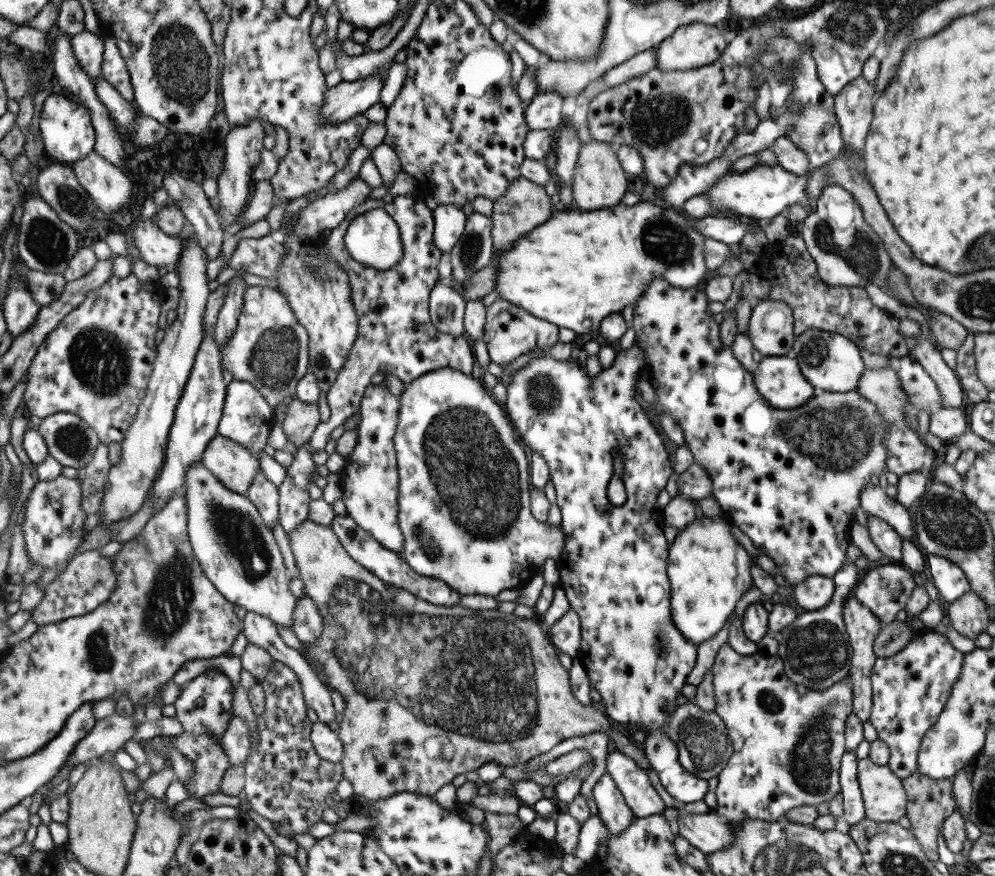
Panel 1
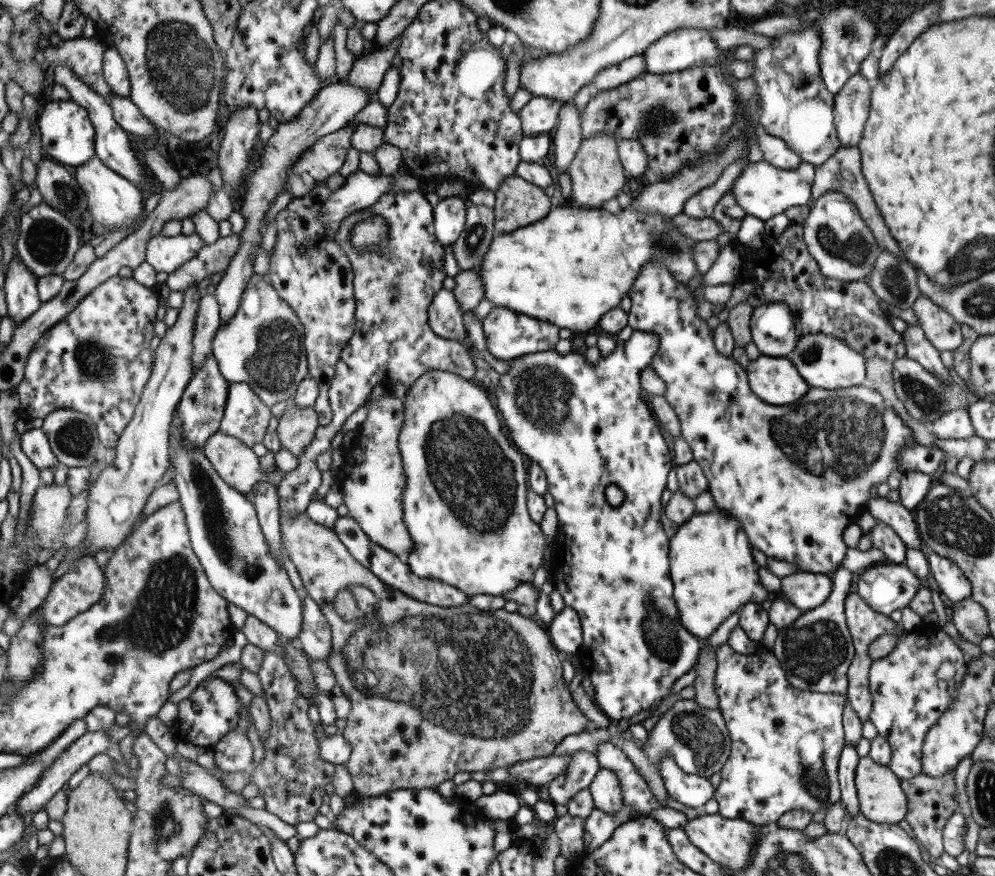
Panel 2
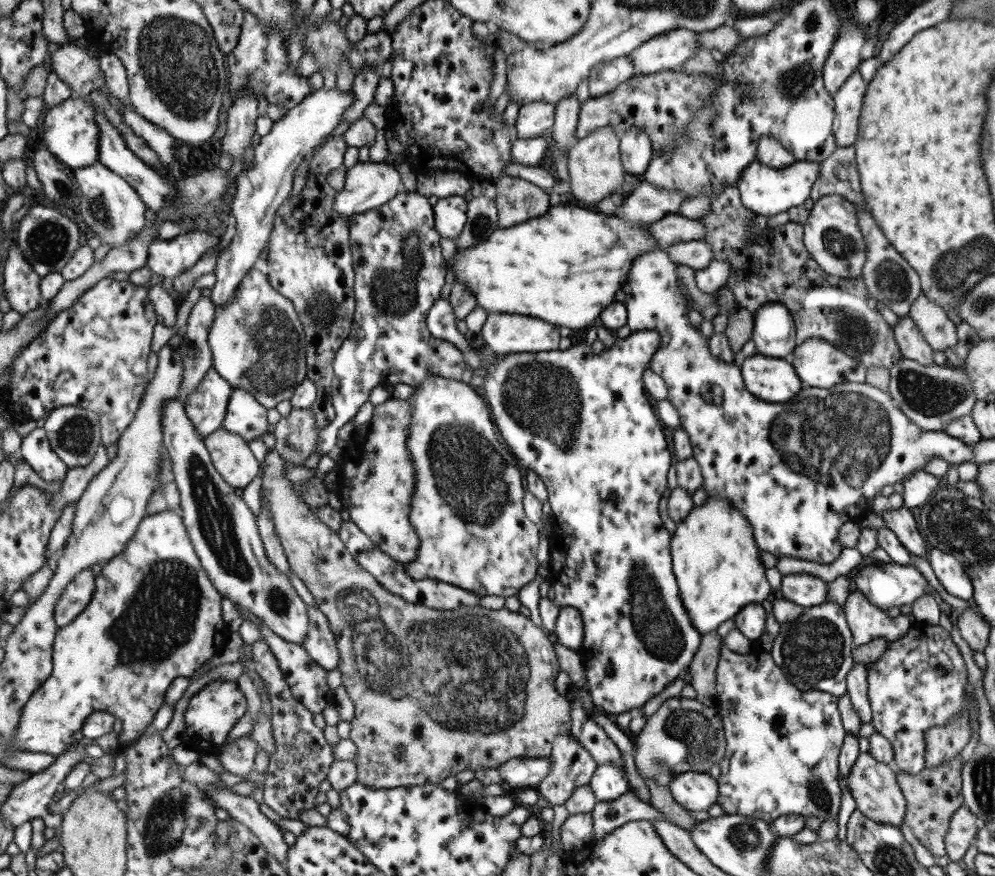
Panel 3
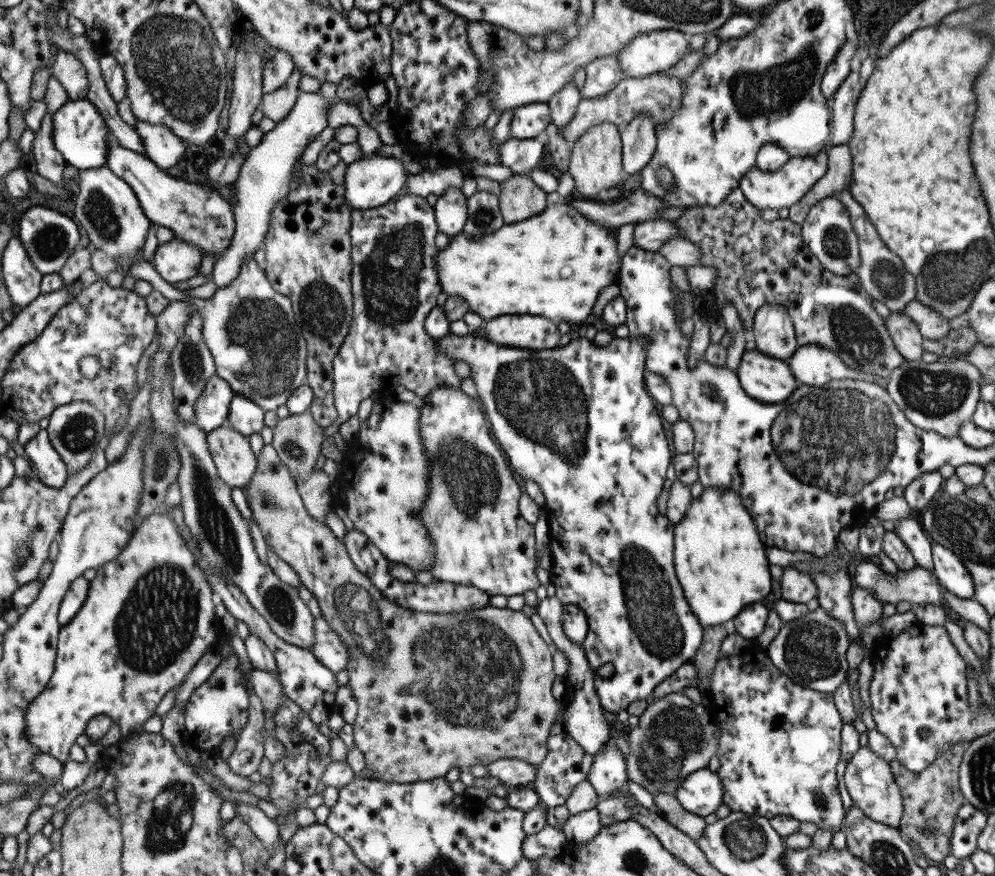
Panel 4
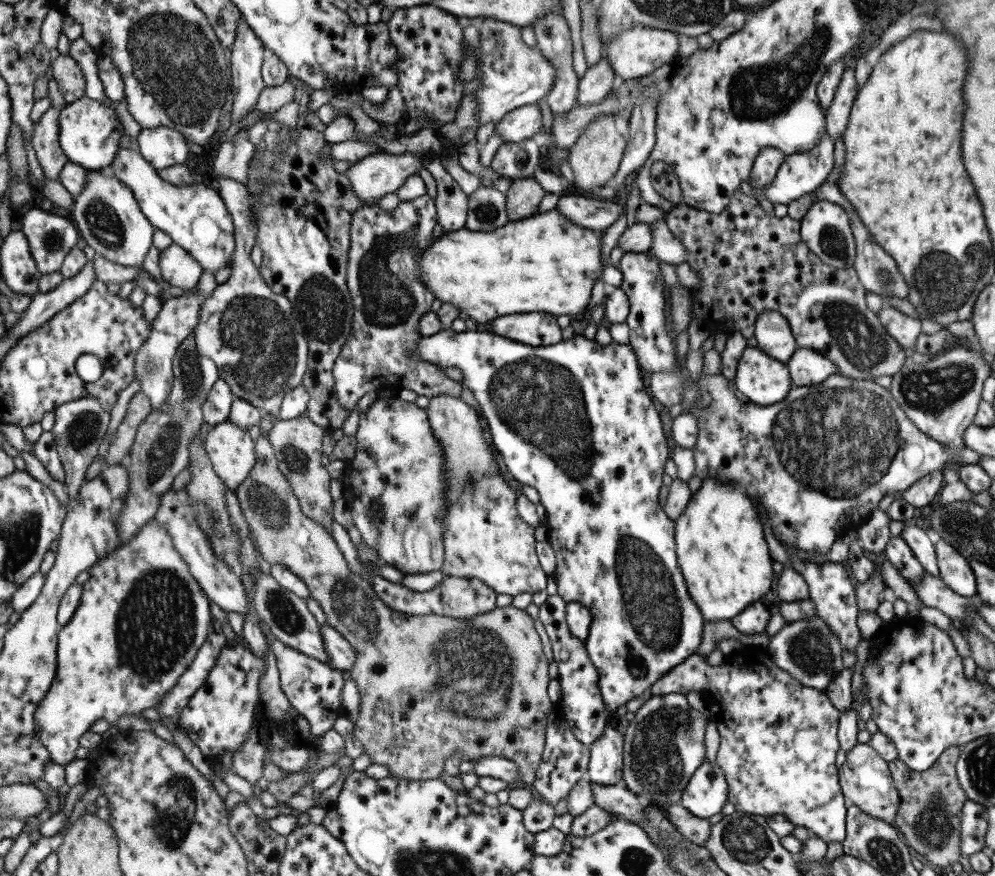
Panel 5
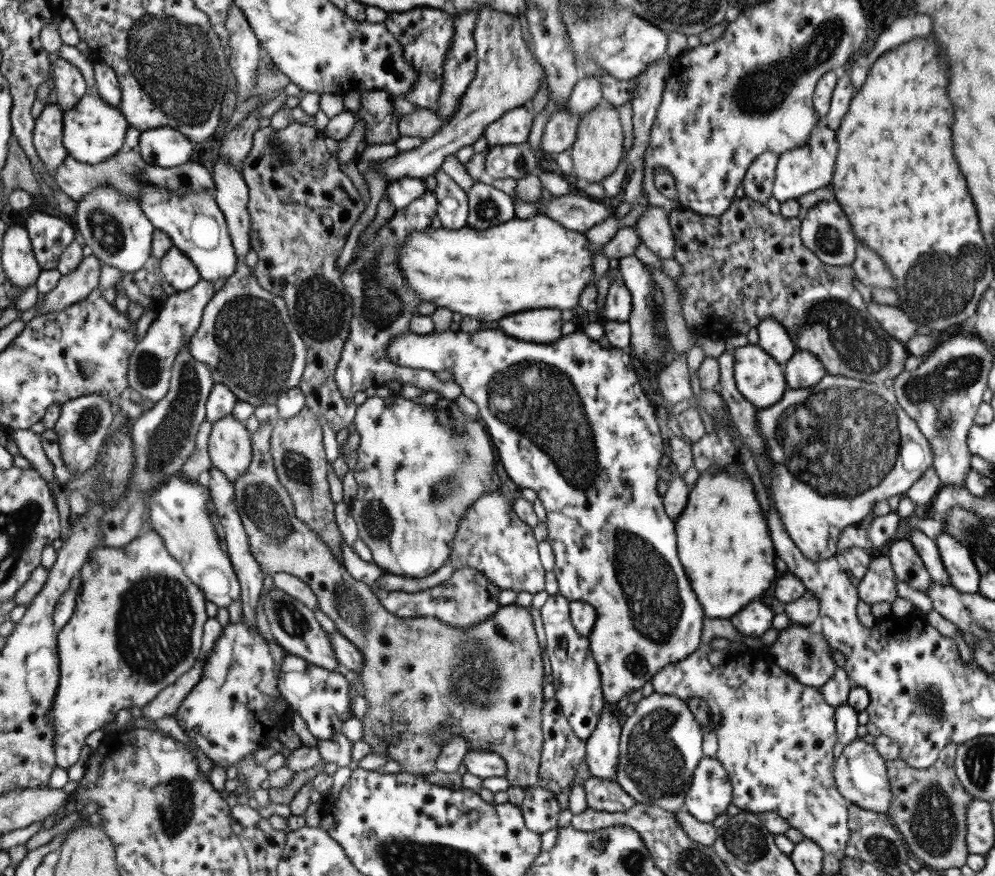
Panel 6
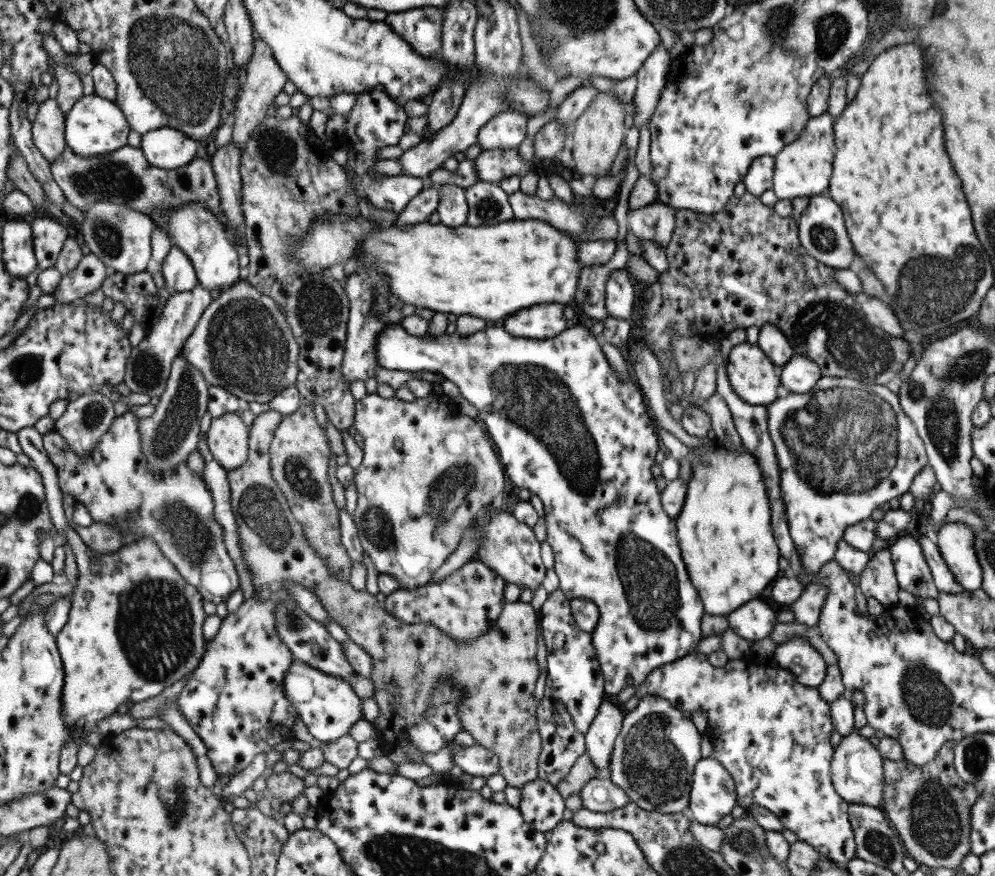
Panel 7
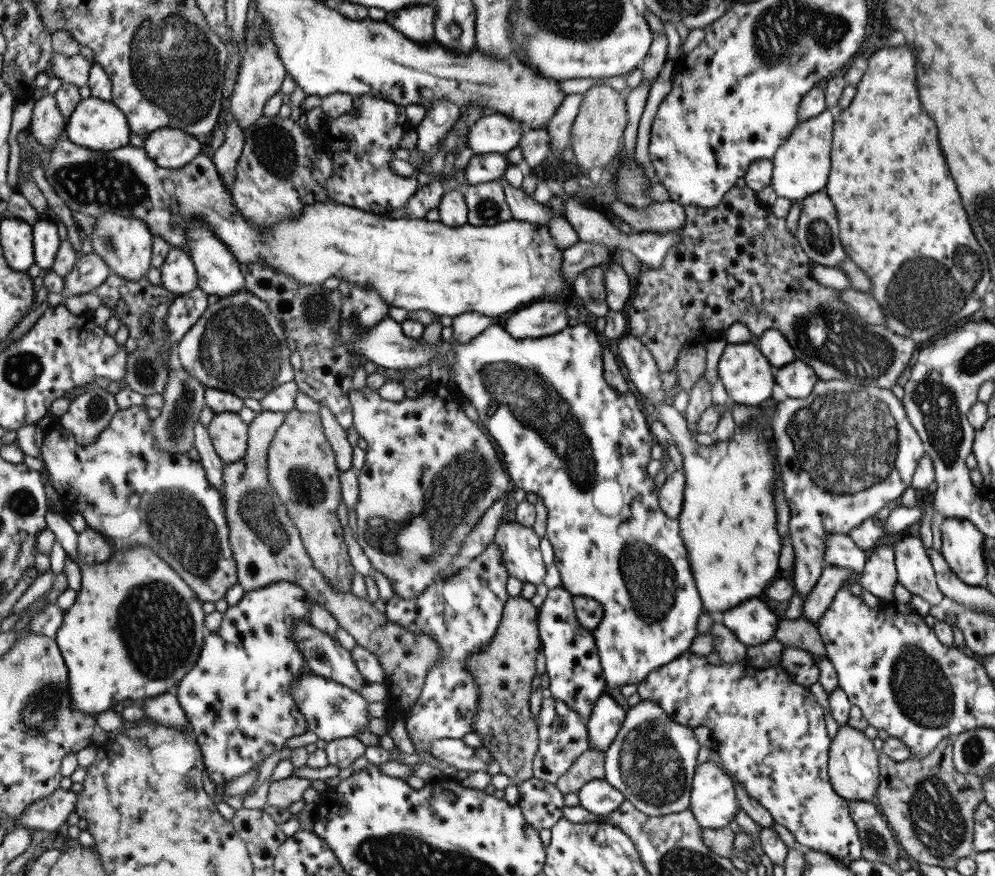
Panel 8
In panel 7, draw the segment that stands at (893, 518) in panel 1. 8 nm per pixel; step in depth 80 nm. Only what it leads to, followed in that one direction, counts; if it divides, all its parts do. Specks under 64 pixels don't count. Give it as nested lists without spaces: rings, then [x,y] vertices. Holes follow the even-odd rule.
[[[926,535],[917,536],[917,540],[938,592],[948,592],[949,594],[964,592],[965,590],[954,579],[948,566],[943,562],[937,545],[931,542]]]

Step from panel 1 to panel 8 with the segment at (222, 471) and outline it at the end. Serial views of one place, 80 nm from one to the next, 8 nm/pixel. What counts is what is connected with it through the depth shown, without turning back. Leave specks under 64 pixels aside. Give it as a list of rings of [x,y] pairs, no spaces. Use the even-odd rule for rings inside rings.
[[[237,413],[214,414],[206,432],[214,452],[223,463],[240,461],[247,453],[247,424],[239,420]]]

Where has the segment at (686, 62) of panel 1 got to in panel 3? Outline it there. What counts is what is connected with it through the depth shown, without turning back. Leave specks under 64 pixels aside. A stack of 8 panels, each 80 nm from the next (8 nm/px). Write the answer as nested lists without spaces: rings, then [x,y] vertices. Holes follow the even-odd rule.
[[[687,29],[668,30],[653,36],[628,54],[637,74],[677,70],[685,60],[702,48],[699,33]]]

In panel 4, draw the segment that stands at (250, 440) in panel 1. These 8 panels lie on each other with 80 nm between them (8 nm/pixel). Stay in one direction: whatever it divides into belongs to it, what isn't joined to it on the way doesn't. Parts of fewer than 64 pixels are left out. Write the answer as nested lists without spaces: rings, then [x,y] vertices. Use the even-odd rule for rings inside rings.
[[[235,395],[229,406],[226,425],[241,435],[249,436],[259,433],[264,427],[263,417],[264,411],[258,405],[246,397]]]

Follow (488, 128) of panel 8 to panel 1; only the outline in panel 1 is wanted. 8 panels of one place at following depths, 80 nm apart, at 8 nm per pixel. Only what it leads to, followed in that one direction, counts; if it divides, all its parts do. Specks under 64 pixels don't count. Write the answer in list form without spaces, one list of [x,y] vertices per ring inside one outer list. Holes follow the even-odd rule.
[[[537,92],[524,107],[524,121],[529,131],[558,129],[565,118],[561,115],[562,97],[556,92]]]

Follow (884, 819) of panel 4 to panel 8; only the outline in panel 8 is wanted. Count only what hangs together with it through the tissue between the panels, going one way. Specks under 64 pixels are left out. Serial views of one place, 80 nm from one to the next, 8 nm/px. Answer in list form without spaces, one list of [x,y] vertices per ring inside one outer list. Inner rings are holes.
[[[838,726],[828,746],[826,773],[832,789],[847,802],[852,800],[870,801],[875,796],[878,785],[878,753],[873,749],[871,739],[863,731],[845,726]]]

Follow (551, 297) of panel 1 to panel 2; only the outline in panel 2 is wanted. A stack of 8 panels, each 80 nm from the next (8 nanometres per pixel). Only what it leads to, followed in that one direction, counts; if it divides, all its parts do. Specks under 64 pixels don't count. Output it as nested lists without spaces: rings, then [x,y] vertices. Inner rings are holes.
[[[551,207],[543,218],[530,225],[492,236],[481,262],[473,270],[480,274],[482,280],[482,298],[489,300],[492,306],[503,306],[513,312],[550,322],[558,329],[597,331],[601,315],[619,306],[625,294],[628,296],[636,274],[646,262],[660,262],[682,285],[693,278],[696,268],[690,250],[697,240],[683,236],[668,218],[660,214],[643,214],[630,207],[621,208],[614,214],[602,208]]]

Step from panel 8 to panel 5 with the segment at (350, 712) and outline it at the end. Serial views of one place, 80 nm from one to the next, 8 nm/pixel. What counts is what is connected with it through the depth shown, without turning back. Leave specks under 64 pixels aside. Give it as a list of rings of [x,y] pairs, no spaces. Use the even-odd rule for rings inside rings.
[[[272,634],[269,638],[271,638],[269,649],[275,656],[281,692],[296,713],[308,722],[309,732],[315,737],[320,737],[332,729],[336,718],[343,715],[343,709],[339,703],[339,693],[344,681],[341,677],[342,671],[332,669],[323,662],[287,648]]]

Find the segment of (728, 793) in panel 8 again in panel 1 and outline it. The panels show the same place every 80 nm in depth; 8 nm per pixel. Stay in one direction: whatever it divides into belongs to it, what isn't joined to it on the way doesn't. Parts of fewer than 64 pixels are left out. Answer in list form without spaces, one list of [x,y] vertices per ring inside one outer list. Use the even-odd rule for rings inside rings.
[[[634,340],[634,343],[627,348],[627,350],[616,350],[611,365],[605,368],[605,370],[599,371],[593,380],[587,376],[585,368],[581,368],[581,366],[577,365],[577,362],[572,361],[570,358],[561,361],[555,360],[551,355],[546,354],[543,357],[532,358],[527,362],[526,366],[519,368],[519,370],[516,370],[515,373],[510,376],[509,380],[507,380],[509,386],[506,387],[507,396],[505,396],[505,403],[501,404],[501,406],[521,444],[528,452],[537,453],[545,460],[549,471],[548,480],[553,484],[555,496],[558,499],[555,504],[559,507],[559,512],[561,513],[561,522],[559,525],[564,536],[564,545],[561,549],[559,559],[556,560],[555,564],[559,575],[557,587],[563,590],[568,605],[578,616],[581,630],[580,650],[573,658],[577,662],[580,662],[581,666],[585,669],[590,688],[595,689],[599,693],[602,700],[601,704],[604,704],[600,708],[613,724],[629,722],[634,726],[641,725],[649,729],[649,732],[644,732],[647,738],[640,746],[649,761],[650,768],[656,772],[657,778],[660,780],[665,792],[667,792],[675,802],[683,806],[689,802],[697,802],[703,799],[705,792],[707,792],[707,781],[693,776],[679,764],[678,748],[666,737],[664,724],[666,723],[668,714],[672,713],[672,710],[675,710],[677,706],[675,704],[675,697],[680,694],[680,690],[685,684],[685,677],[695,664],[697,647],[695,644],[692,644],[692,642],[689,642],[677,628],[675,628],[672,618],[670,617],[670,584],[666,575],[668,544],[661,530],[665,524],[662,508],[659,508],[657,505],[656,498],[659,491],[666,487],[665,482],[667,482],[673,469],[669,465],[669,460],[661,443],[661,438],[659,438],[659,434],[655,432],[655,428],[653,428],[653,424],[651,424],[650,413],[648,413],[648,409],[642,405],[634,390],[634,379],[637,379],[642,369],[645,369],[644,352],[638,345],[637,340]],[[615,453],[621,453],[623,457],[621,480],[626,498],[621,506],[612,506],[608,502],[607,497],[605,497],[605,486],[607,486],[607,482],[609,482],[609,478],[611,478],[613,474],[613,455]]]

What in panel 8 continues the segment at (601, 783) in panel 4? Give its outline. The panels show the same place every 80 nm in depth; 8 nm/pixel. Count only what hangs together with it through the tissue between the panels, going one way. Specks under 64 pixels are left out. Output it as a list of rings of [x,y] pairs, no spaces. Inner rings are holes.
[[[601,693],[593,703],[589,718],[585,722],[589,749],[601,752],[617,736],[621,721],[624,719],[624,710],[607,693]]]

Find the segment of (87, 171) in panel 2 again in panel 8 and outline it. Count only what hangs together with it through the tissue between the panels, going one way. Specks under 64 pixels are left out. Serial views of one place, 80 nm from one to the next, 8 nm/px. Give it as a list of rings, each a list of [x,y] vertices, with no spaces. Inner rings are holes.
[[[114,211],[104,212],[97,220],[95,232],[87,236],[93,250],[105,259],[115,274],[129,280],[145,278],[151,270],[154,249],[154,234],[148,224],[140,218],[121,216]]]

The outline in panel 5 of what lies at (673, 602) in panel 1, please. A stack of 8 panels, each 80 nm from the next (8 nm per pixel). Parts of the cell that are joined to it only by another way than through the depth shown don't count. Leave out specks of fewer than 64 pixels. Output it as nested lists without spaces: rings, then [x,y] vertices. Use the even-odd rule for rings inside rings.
[[[714,478],[703,479],[700,487],[695,493],[691,493],[691,499],[687,502],[686,508],[683,513],[674,521],[674,545],[675,554],[678,569],[680,570],[681,576],[685,581],[687,592],[691,597],[691,600],[696,604],[699,609],[703,620],[705,621],[724,621],[737,616],[748,604],[755,602],[760,596],[767,595],[769,590],[773,589],[774,586],[771,582],[773,580],[773,571],[771,570],[772,561],[768,555],[768,546],[763,539],[763,531],[759,520],[759,514],[753,508],[752,502],[749,502],[749,498],[742,491],[741,485],[736,482],[721,482],[714,480]]]

